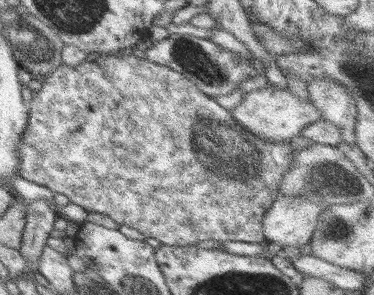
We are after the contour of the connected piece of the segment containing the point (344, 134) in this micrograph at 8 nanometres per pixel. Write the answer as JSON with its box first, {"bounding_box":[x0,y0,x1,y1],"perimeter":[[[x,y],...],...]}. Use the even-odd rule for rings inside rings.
{"bounding_box":[306,78,355,144],"perimeter":[[[314,78],[306,85],[308,99],[323,122],[336,126],[340,143],[354,144],[355,109],[344,86],[334,80]]]}

